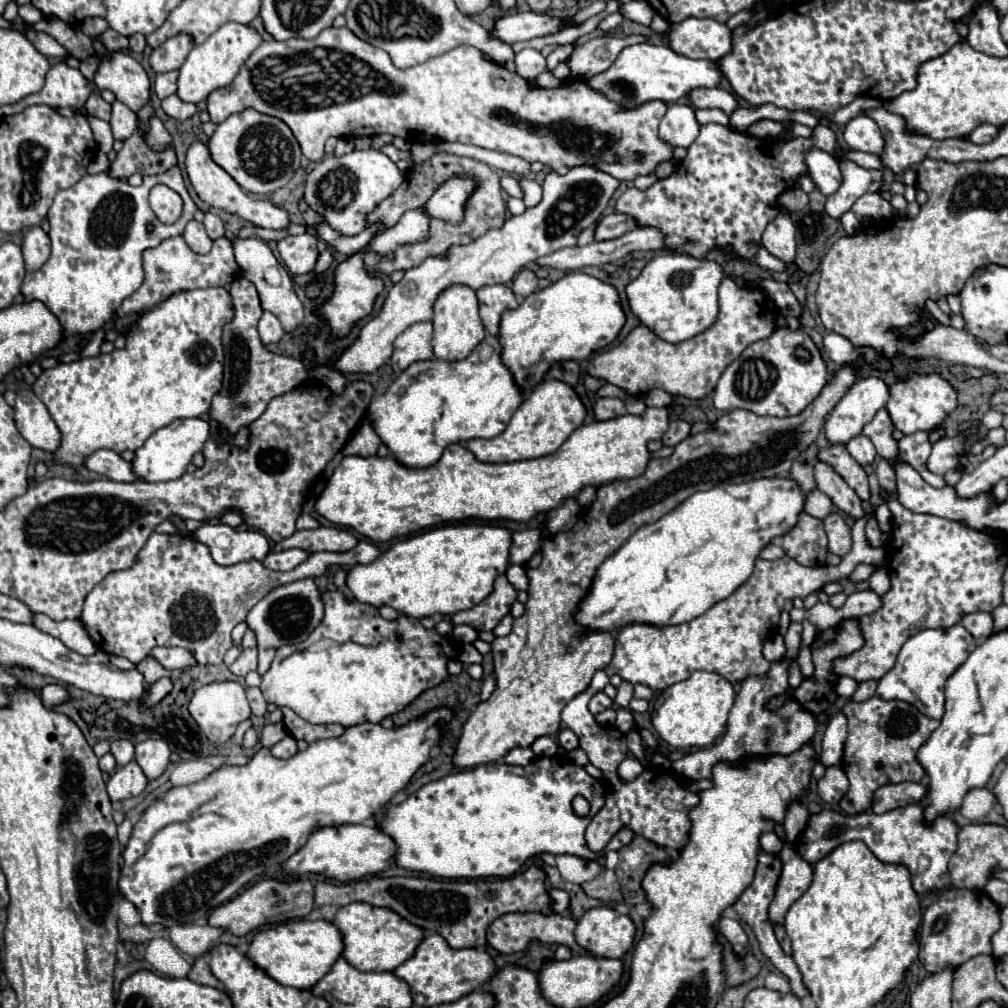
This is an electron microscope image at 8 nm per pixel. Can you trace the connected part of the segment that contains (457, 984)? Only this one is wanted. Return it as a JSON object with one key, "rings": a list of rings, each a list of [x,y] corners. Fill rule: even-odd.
{"rings":[[[439,934],[421,940],[415,954],[393,970],[393,974],[409,984],[415,1006],[439,1006],[481,988],[495,974],[495,964],[485,950],[463,948],[453,950]]]}

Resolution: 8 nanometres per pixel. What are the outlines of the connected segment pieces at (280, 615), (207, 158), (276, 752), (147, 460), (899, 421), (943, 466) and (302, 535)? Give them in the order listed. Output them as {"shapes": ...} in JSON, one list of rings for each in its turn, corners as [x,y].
{"shapes":[[[[311,578],[283,584],[279,588],[273,588],[265,598],[261,598],[249,610],[245,622],[257,634],[257,648],[259,648],[259,658],[263,660],[263,672],[269,670],[279,646],[303,642],[315,630],[315,626],[321,622],[321,618],[323,618],[323,602],[321,602],[321,594]]],[[[193,142],[189,146],[185,168],[187,168],[187,176],[189,176],[189,182],[191,182],[193,190],[209,206],[219,208],[219,210],[229,212],[229,214],[235,214],[239,218],[245,218],[247,222],[251,222],[255,226],[261,226],[261,228],[273,228],[273,230],[277,230],[277,228],[287,228],[289,226],[289,216],[287,216],[287,212],[283,208],[275,206],[271,200],[259,200],[259,198],[253,198],[247,192],[243,192],[241,186],[221,166],[217,166],[213,162],[213,158],[209,154],[209,148],[205,144]]],[[[285,736],[281,742],[277,742],[273,748],[271,748],[271,754],[275,758],[291,758],[293,754],[297,754],[297,742],[293,736]]],[[[201,418],[175,420],[169,426],[163,426],[155,434],[151,434],[145,440],[145,444],[135,450],[135,458],[131,462],[133,474],[137,474],[145,482],[177,480],[177,478],[181,478],[181,474],[185,474],[193,454],[203,450],[209,436],[211,436],[211,426],[209,426],[209,422],[205,422]]],[[[915,374],[907,380],[893,384],[889,392],[891,392],[891,398],[887,402],[887,412],[891,414],[895,428],[901,430],[903,434],[913,434],[917,430],[929,432],[939,422],[943,422],[949,416],[949,412],[953,412],[957,406],[957,392],[951,388],[947,380],[943,380],[937,374],[927,374],[927,376]]],[[[941,438],[933,444],[933,452],[927,460],[927,470],[943,476],[947,470],[957,468],[961,454],[963,454],[961,438]]],[[[321,526],[315,530],[297,530],[293,536],[281,540],[277,548],[301,548],[307,552],[347,552],[357,546],[357,538],[341,528]]]]}

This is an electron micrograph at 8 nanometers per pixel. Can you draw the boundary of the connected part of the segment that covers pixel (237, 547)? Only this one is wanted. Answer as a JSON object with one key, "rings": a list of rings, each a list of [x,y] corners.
{"rings":[[[203,524],[193,536],[209,546],[213,560],[221,566],[243,560],[263,560],[269,554],[269,540],[259,530],[233,530],[225,524]]]}

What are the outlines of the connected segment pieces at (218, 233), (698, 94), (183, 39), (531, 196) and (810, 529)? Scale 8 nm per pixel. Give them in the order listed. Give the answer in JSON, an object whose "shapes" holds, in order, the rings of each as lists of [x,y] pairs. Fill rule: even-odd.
{"shapes":[[[[205,212],[205,220],[203,220],[203,224],[205,224],[207,234],[209,234],[209,238],[211,238],[211,240],[217,240],[217,238],[221,238],[221,236],[225,234],[221,218],[219,218],[219,216],[215,216],[215,214],[211,214],[211,212]]],[[[697,88],[689,96],[691,96],[695,108],[719,108],[727,116],[731,116],[735,110],[741,108],[739,98],[721,88]]],[[[175,34],[173,38],[167,38],[161,46],[157,46],[151,52],[149,64],[157,74],[177,70],[183,66],[185,58],[193,46],[195,46],[195,42],[189,34]]],[[[523,178],[519,182],[521,182],[521,188],[525,192],[525,198],[523,198],[525,206],[527,208],[529,206],[537,206],[537,202],[541,202],[541,186],[535,180],[527,180],[527,178]]],[[[801,512],[797,524],[783,536],[785,554],[805,566],[825,566],[827,536],[817,532],[817,518]]]]}

